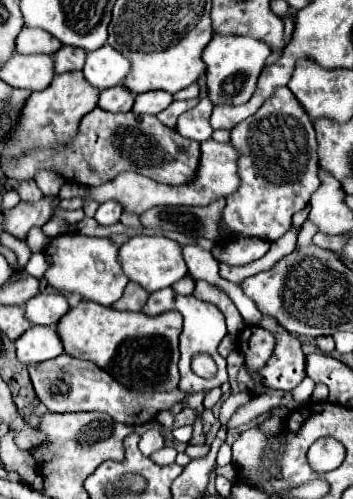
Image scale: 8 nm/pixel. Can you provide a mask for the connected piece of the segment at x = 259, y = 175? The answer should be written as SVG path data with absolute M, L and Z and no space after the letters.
M277 87L277 91L265 101L259 111L231 129L231 143L239 151L239 175L241 187L227 197L223 211L223 221L227 225L225 239L235 237L259 237L265 241L277 241L291 229L293 213L307 207L311 195L319 189L319 157L317 141L311 117L299 107L295 95L287 87Z

